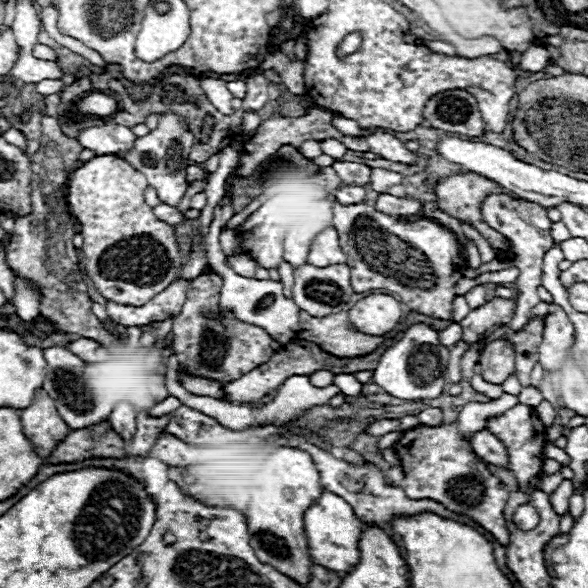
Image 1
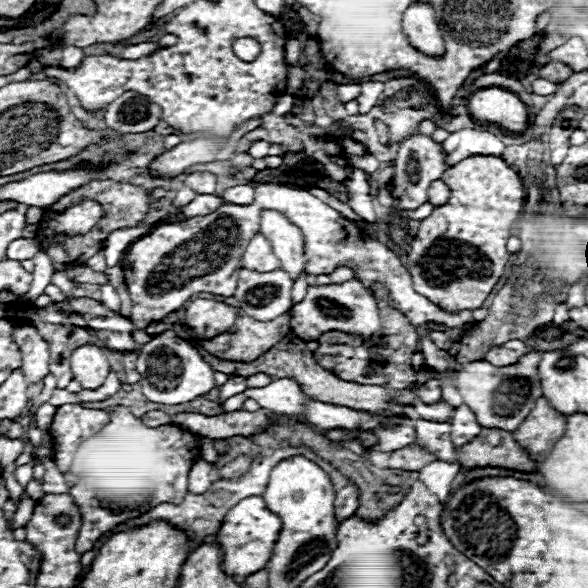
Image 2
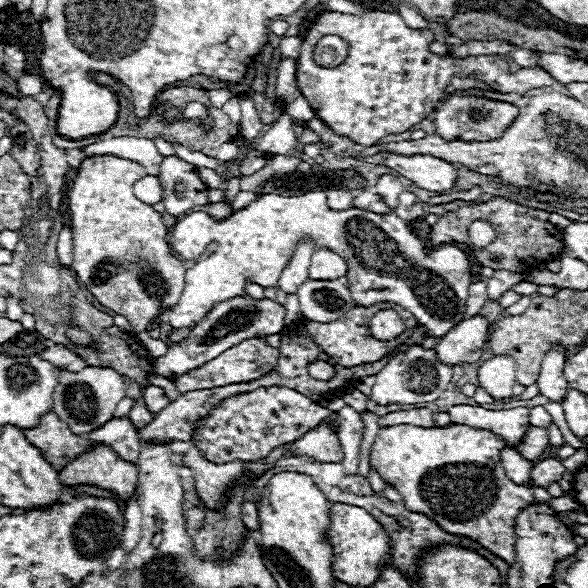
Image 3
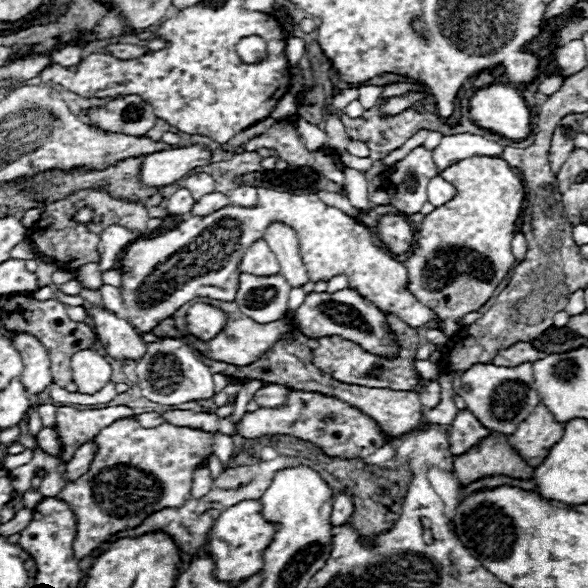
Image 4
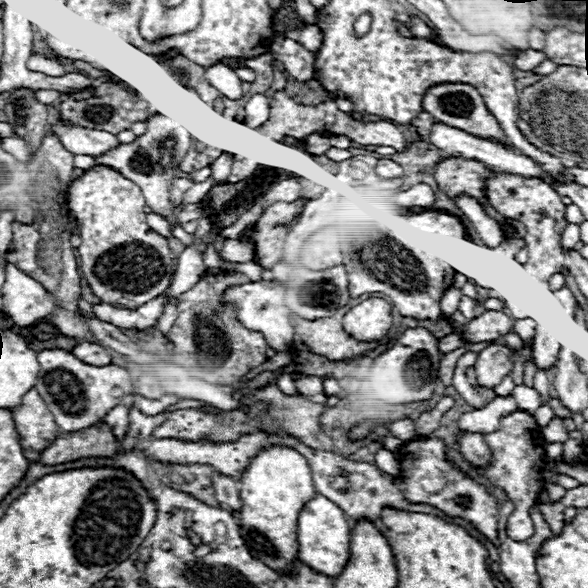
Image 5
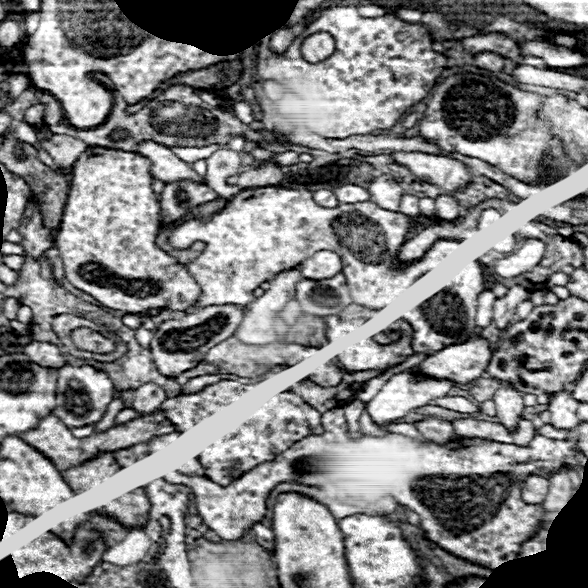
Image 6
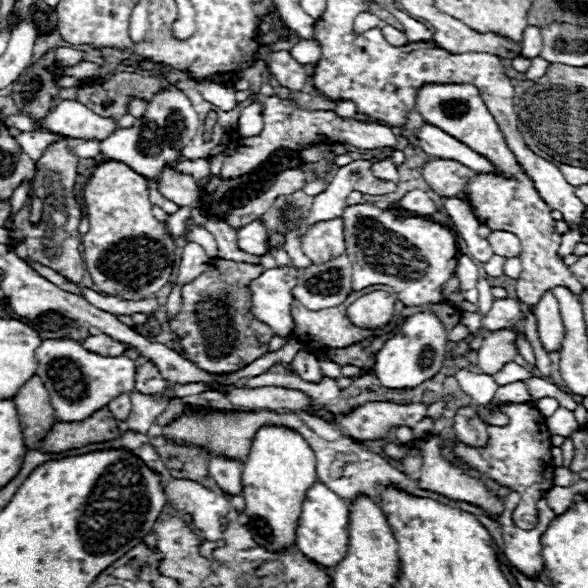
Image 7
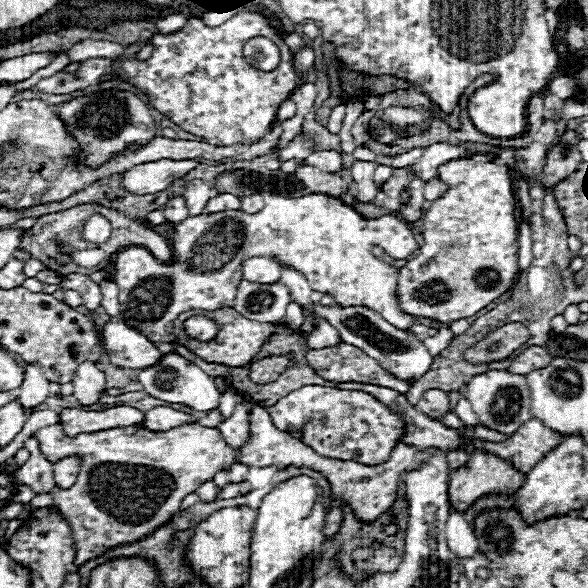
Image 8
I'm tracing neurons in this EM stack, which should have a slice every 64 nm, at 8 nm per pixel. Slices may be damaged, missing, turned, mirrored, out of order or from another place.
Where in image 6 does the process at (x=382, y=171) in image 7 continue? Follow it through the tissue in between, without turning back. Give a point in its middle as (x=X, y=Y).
(x=386, y=192)

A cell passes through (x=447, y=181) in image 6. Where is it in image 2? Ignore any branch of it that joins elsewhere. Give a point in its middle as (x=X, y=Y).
(x=168, y=165)

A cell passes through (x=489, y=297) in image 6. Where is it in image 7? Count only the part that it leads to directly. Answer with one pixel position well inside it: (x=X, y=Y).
(x=467, y=272)

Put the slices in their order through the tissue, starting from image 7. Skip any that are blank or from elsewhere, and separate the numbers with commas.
7, 5, 1, 2, 4, 3, 8, 6

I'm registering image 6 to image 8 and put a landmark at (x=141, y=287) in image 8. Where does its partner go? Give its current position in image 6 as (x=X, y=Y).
(x=451, y=295)

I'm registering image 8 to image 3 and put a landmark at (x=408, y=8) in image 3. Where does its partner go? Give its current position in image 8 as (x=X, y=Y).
(x=179, y=8)

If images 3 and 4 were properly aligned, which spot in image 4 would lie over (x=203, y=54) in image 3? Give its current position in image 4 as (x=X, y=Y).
(x=384, y=54)

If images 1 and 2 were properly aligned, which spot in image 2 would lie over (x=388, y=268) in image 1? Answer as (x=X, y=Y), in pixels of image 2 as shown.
(x=199, y=268)

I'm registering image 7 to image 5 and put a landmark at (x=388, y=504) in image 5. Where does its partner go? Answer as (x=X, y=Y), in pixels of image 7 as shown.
(x=393, y=496)

